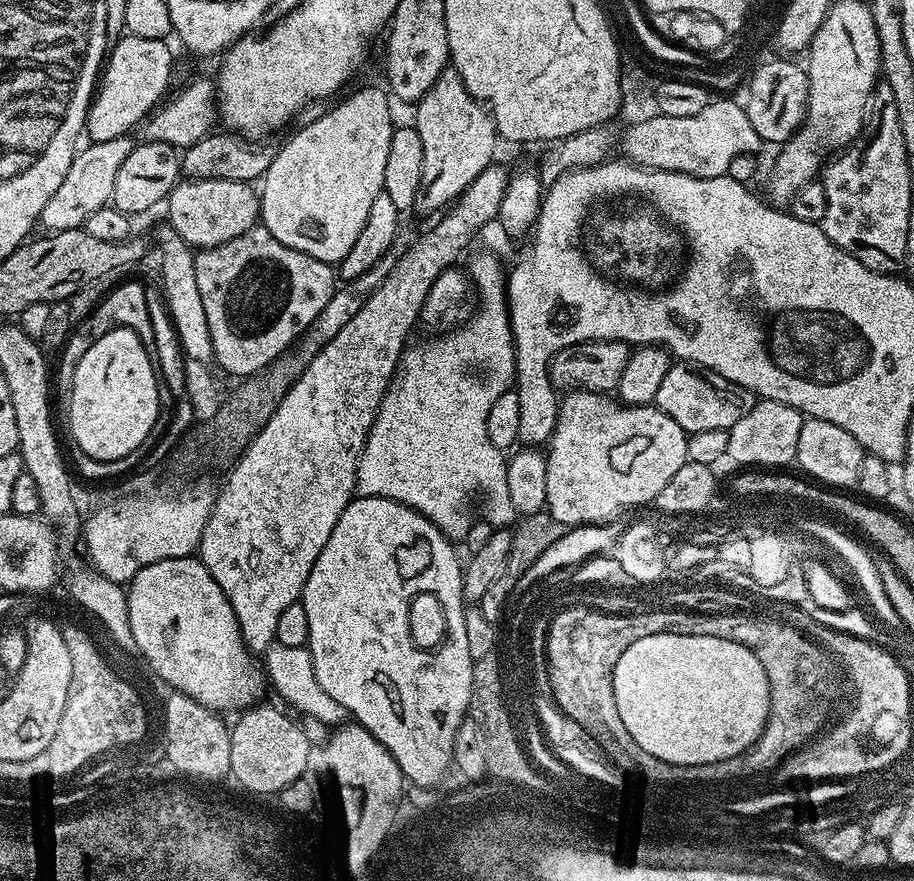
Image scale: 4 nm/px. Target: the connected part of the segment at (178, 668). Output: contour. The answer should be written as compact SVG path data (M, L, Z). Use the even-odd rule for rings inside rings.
M195 555L170 558L146 566L127 585L130 630L134 634L139 655L148 659L148 664L169 684L168 688L188 695L211 708L217 714L227 714L231 708L243 710L265 699L265 670L254 661L253 653L244 645L238 626L238 618L222 594L222 586L214 582L210 570Z

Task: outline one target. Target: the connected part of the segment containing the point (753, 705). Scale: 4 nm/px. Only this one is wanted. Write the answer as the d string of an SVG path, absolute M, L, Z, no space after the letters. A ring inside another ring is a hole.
M654 634L652 637L638 638L618 658L614 666L612 675L614 682L614 698L618 702L618 714L622 718L622 726L630 734L630 738L637 746L637 749L654 758L658 758L665 765L667 764L708 764L730 761L739 757L741 752L745 752L752 747L752 743L763 733L763 728L767 724L768 711L770 710L770 690L766 671L762 662L758 660L752 649L746 643L739 644L736 641L727 641L726 638L712 638L702 636L683 636L682 634Z

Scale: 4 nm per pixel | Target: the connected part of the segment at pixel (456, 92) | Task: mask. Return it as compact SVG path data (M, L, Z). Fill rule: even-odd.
M451 66L442 70L438 82L430 86L428 93L418 101L415 108L414 126L418 134L422 134L422 182L418 186L418 194L414 198L412 208L420 212L439 213L451 202L459 200L460 195L470 186L470 182L474 182L474 178L478 178L482 170L486 170L494 163L495 156L492 155L496 152L496 144L498 145L496 127L487 107L472 97L460 75Z

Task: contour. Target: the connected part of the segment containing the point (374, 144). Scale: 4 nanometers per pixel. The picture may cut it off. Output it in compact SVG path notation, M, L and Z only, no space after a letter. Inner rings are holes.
M383 87L380 88L360 88L357 92L352 92L345 98L341 104L336 104L332 109L321 111L319 118L307 121L288 141L277 147L276 156L270 162L270 166L264 171L262 177L262 185L258 195L260 198L260 220L262 227L270 230L270 234L274 234L274 238L278 238L278 242L282 242L282 246L290 246L294 250L302 250L302 254L310 254L310 258L318 258L322 262L333 266L339 265L341 260L346 258L346 254L350 254L350 246L354 246L354 241L358 239L358 234L362 234L362 226L366 226L366 218L370 214L370 205L374 202L374 198L378 198L378 194L384 190L384 179L386 178L386 158L390 155L390 138L394 121L392 121L392 108L388 105L390 96Z

